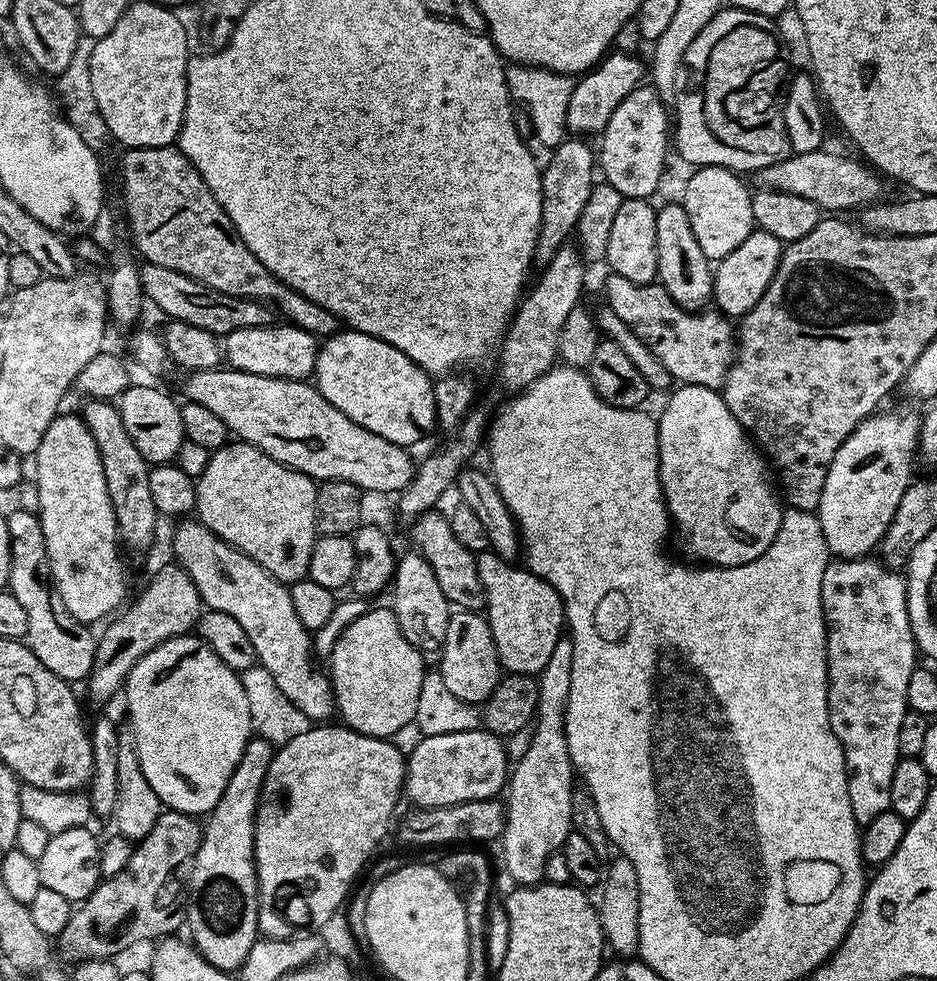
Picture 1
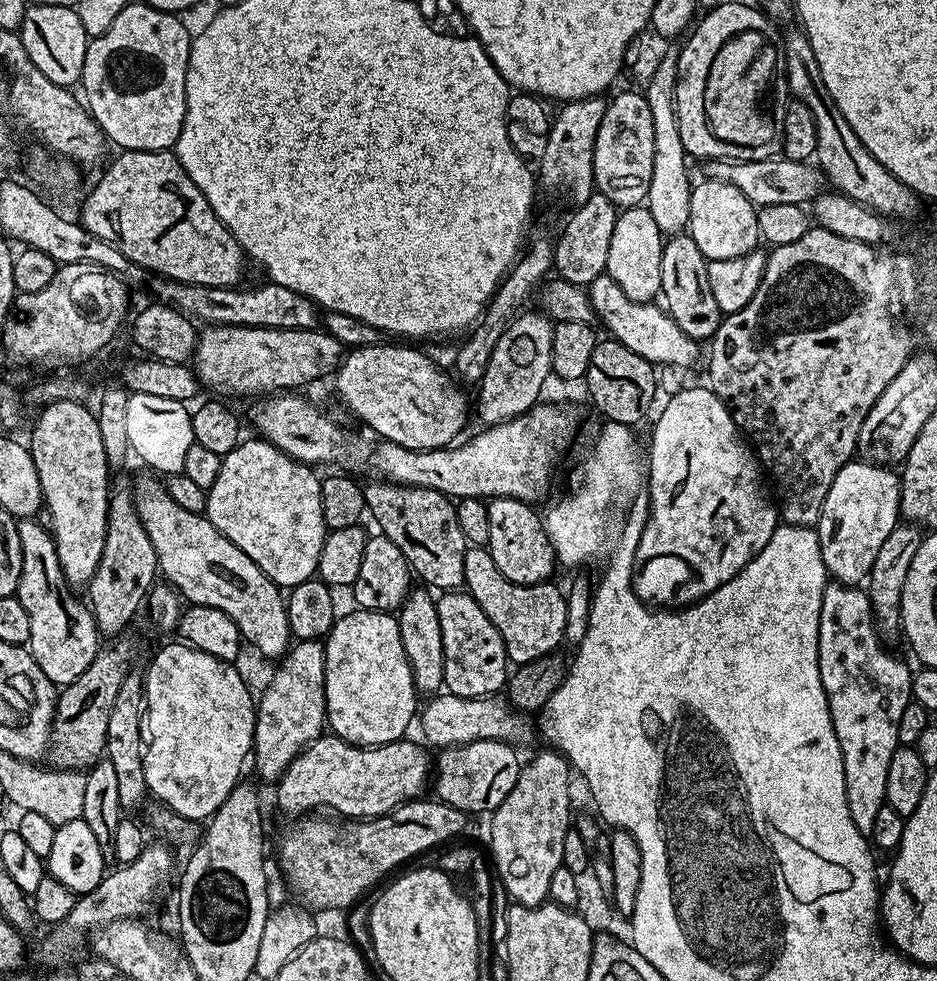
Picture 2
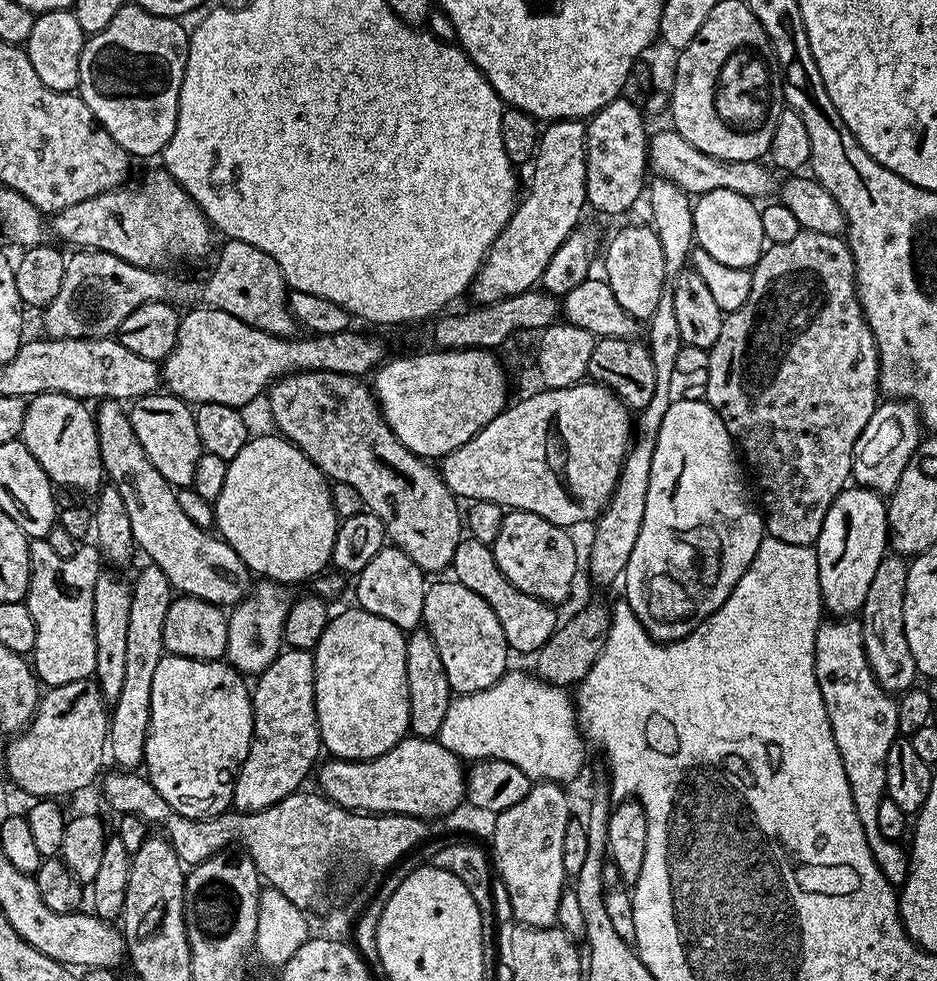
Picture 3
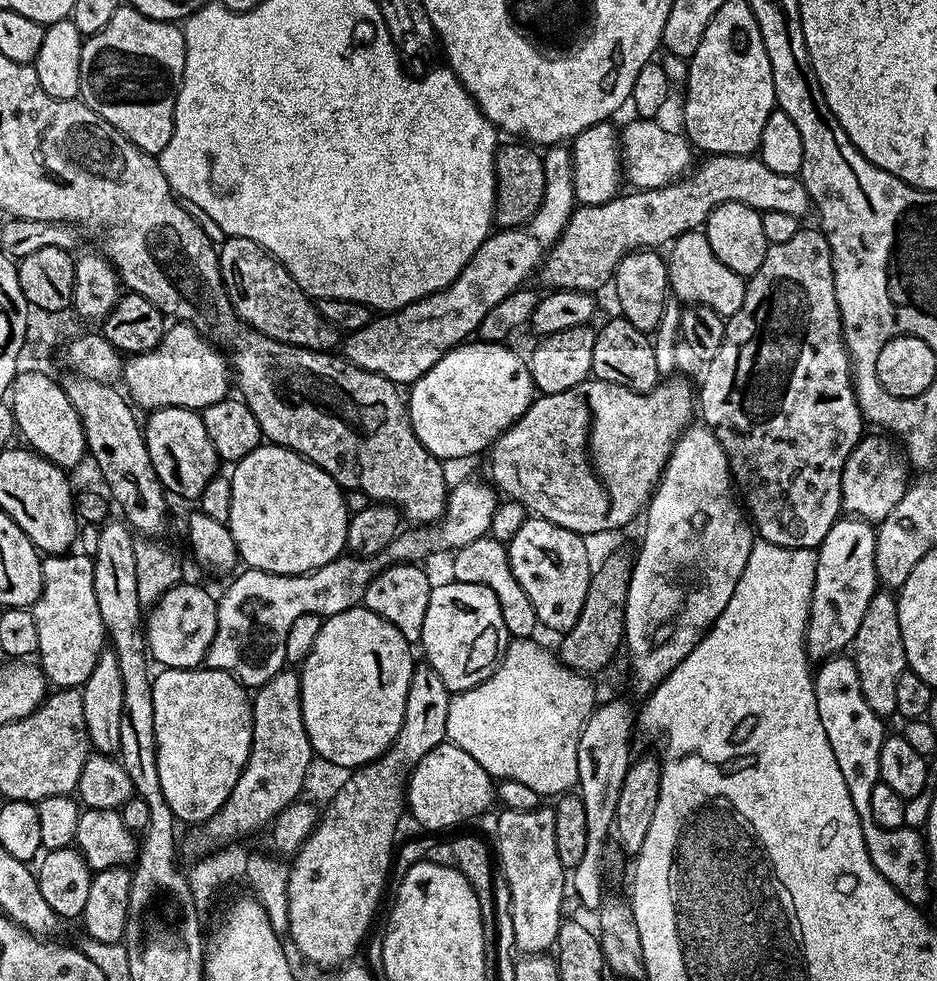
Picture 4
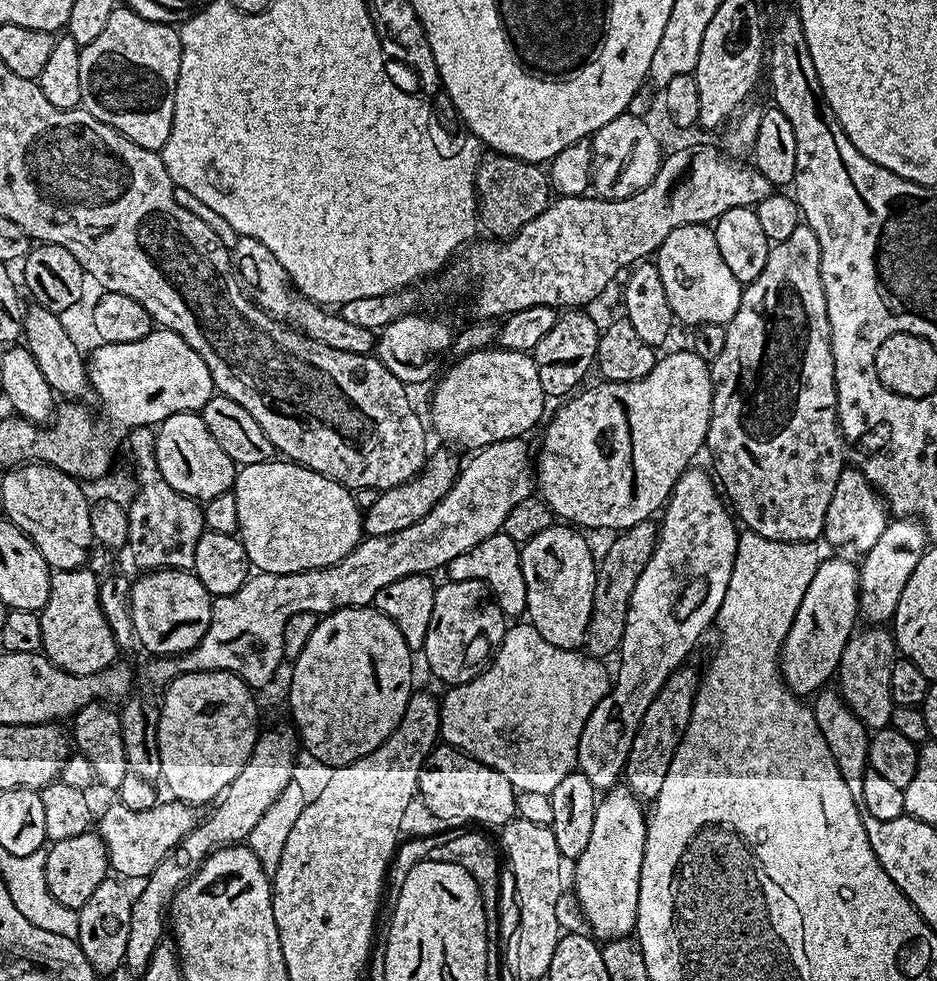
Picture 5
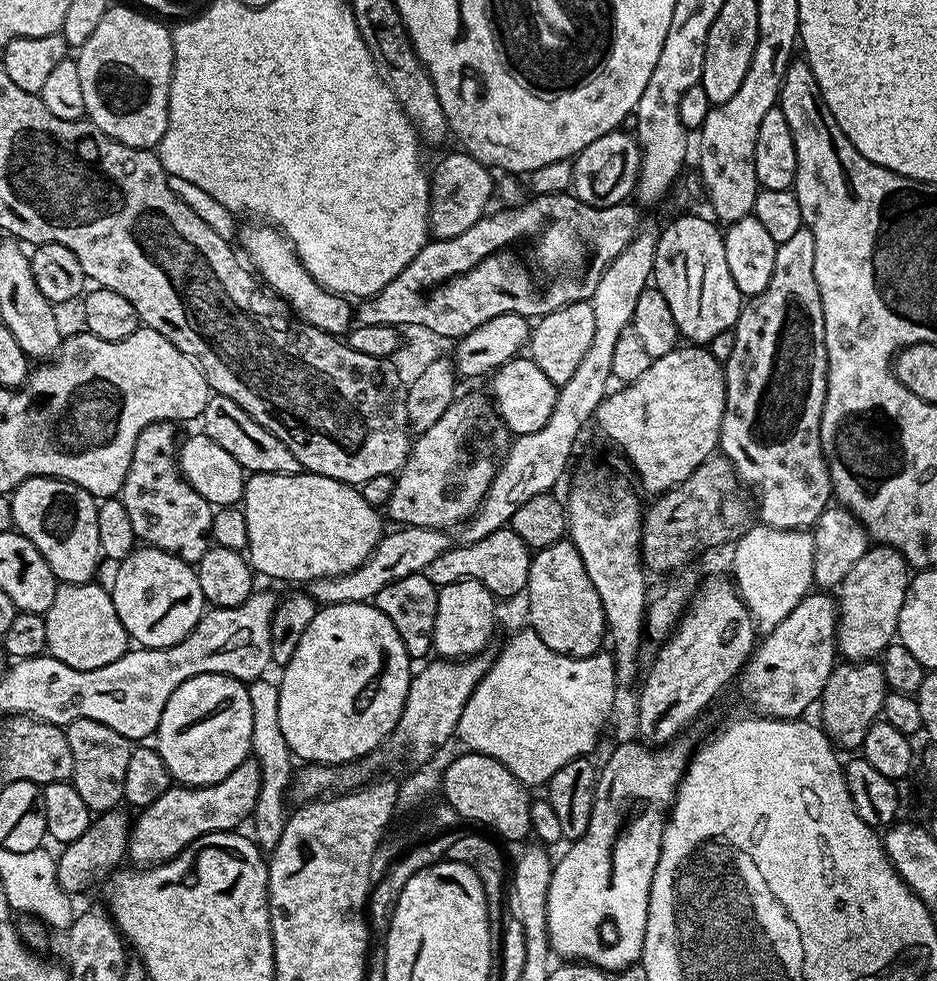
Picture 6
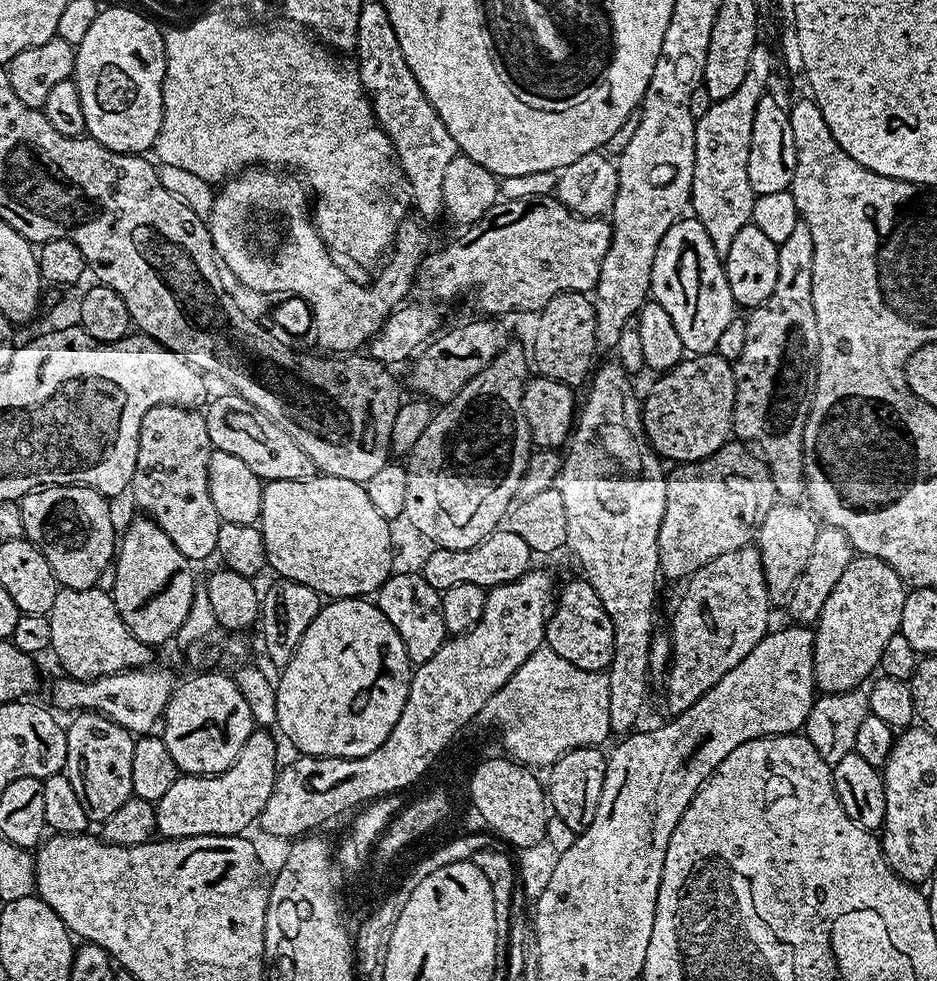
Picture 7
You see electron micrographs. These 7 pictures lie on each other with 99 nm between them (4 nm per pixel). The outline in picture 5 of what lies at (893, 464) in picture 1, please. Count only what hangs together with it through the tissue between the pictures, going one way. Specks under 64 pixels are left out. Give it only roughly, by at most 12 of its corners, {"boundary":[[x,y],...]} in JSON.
{"boundary":[[821,559],[780,651],[811,697],[857,631],[859,567]]}

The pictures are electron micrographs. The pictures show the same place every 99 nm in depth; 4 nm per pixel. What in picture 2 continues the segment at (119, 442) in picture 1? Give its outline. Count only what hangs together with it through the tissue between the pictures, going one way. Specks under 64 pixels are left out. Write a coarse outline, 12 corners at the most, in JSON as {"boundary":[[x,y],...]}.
{"boundary":[[132,486],[108,493],[86,600],[101,637],[127,633],[158,580]]}

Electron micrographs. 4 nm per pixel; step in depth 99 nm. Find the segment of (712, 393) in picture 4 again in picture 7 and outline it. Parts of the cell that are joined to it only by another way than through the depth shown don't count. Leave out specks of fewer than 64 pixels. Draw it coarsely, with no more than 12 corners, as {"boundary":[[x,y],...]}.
{"boundary":[[814,238],[778,245],[734,361],[735,439],[806,492],[818,359]]}

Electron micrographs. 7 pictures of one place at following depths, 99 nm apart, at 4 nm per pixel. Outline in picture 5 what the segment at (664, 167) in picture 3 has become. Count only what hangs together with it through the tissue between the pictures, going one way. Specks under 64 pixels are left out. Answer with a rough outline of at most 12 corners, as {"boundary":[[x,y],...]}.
{"boundary":[[623,112],[590,138],[591,191],[630,198],[658,174],[660,140]]}

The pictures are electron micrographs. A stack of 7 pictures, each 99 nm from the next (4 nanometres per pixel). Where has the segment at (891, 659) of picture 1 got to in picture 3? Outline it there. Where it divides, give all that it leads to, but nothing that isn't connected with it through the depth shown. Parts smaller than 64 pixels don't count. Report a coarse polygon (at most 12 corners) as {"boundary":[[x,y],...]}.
{"boundary":[[856,618],[816,631],[818,690],[872,857],[893,886],[910,856],[878,802],[898,738],[893,693]]}

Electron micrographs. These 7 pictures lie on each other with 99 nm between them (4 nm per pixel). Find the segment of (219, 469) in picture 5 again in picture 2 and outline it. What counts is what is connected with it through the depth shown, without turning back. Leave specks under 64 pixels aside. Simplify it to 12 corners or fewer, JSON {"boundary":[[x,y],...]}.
{"boundary":[[131,393],[127,437],[156,474],[180,474],[196,443],[174,398]]}

